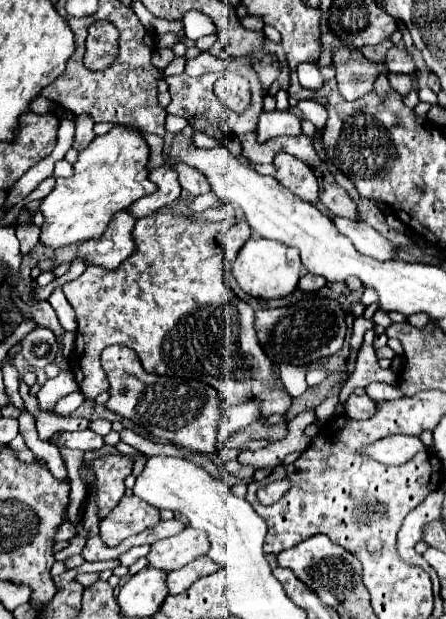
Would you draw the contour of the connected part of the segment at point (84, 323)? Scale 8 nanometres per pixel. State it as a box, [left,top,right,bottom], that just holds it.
[63,213,291,449]

